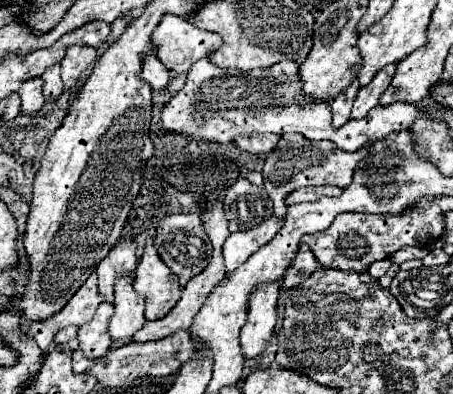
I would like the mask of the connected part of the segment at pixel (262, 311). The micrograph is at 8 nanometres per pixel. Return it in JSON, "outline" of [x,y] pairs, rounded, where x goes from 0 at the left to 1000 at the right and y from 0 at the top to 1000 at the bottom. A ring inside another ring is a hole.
{"outline":[[[616,718],[572,723],[572,734],[563,734],[563,754],[554,754],[554,774],[545,774],[545,820],[532,835],[541,911],[567,906],[598,876],[603,830],[611,815],[611,754]]]}

